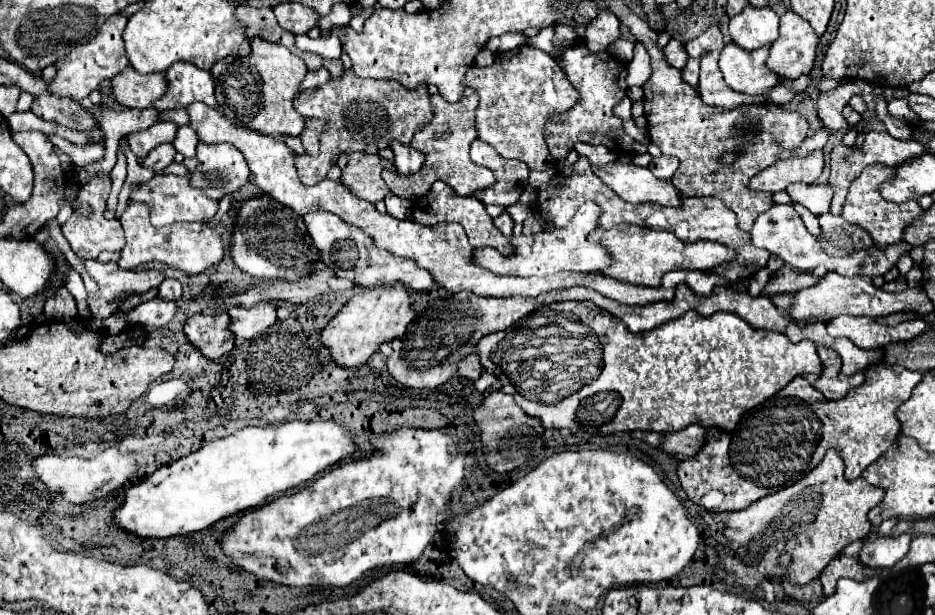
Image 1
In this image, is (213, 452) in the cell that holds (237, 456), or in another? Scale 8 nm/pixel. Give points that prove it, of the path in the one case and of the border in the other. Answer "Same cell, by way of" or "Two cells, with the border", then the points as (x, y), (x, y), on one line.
Same cell, by way of (225, 452)

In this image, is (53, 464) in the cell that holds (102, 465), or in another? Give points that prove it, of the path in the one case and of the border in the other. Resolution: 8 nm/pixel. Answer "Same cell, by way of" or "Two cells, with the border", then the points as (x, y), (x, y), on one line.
Same cell, by way of (77, 474)

